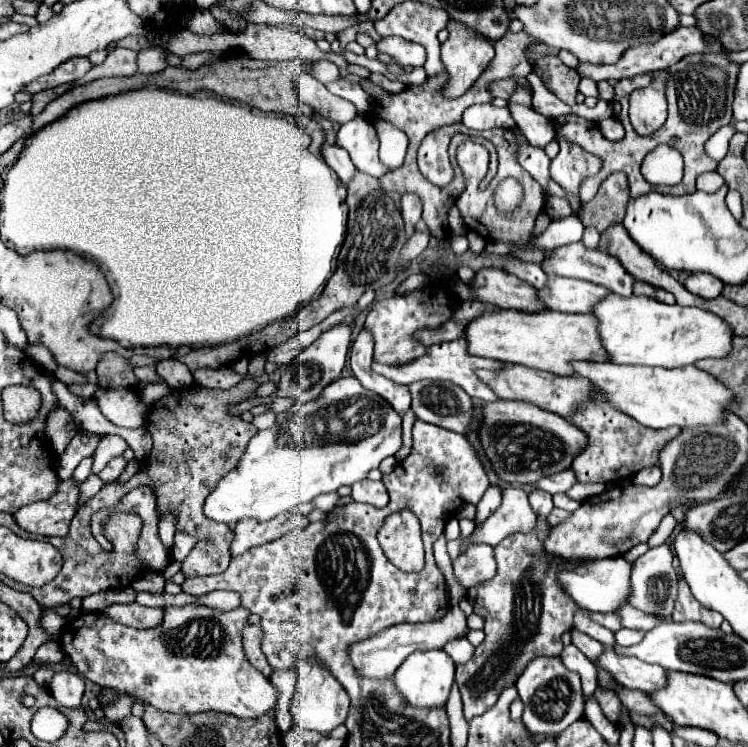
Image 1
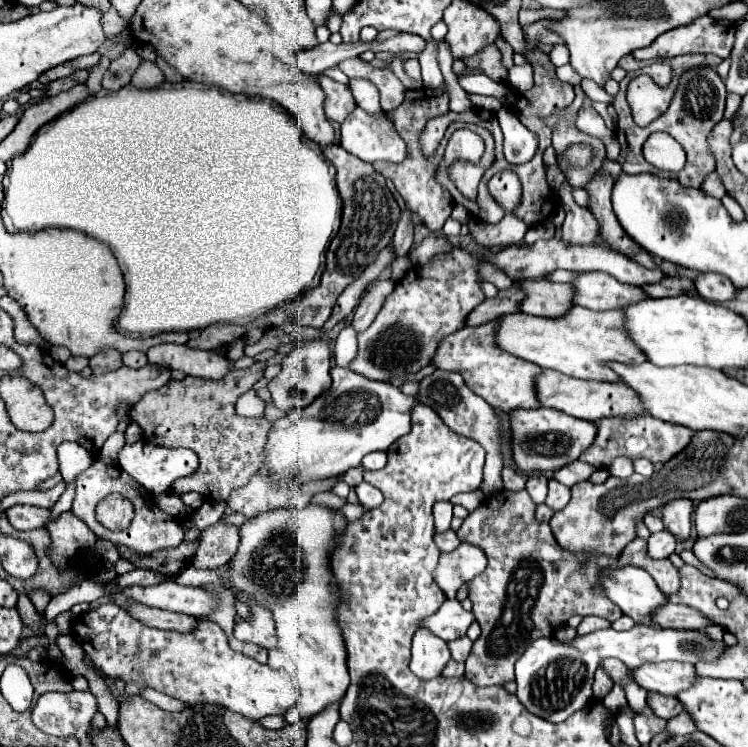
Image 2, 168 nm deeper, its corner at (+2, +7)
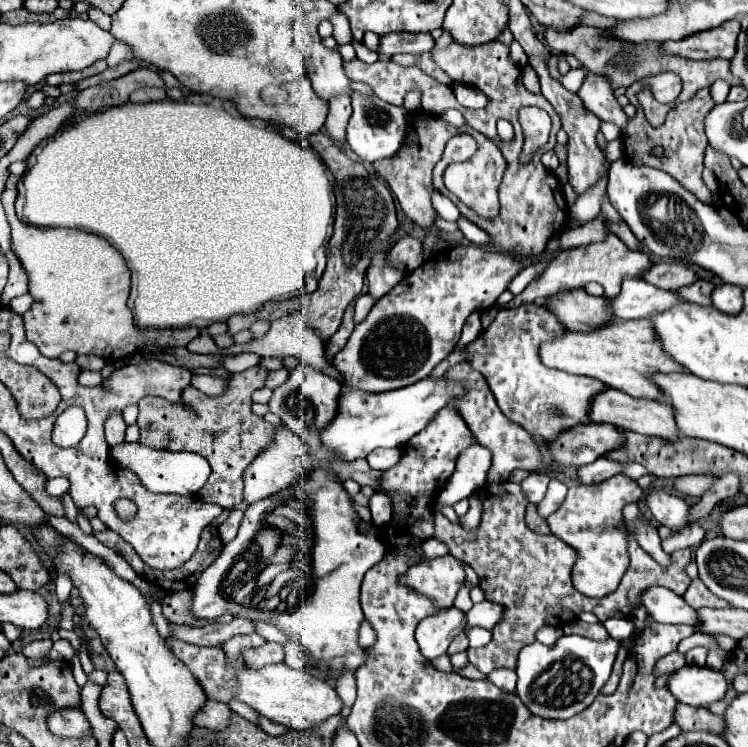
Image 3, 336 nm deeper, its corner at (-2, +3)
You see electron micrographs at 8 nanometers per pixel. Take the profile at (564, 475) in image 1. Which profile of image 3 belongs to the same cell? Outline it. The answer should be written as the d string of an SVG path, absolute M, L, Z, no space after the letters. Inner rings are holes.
M600 457L594 463L580 467L578 469L578 479L584 485L592 485L592 483L600 483L604 479L610 479L610 477L614 477L618 473L622 473L622 463L606 459L606 457Z

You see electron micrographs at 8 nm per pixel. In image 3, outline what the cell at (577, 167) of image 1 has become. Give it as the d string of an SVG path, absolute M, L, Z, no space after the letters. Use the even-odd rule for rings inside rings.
M608 235L606 241L602 243L592 243L586 247L574 247L568 251L560 251L550 265L546 267L546 271L542 273L542 277L538 281L532 281L524 291L522 291L522 303L526 301L542 301L550 295L556 295L558 291L564 289L580 289L586 283L594 281L600 283L604 287L604 295L608 299L614 299L620 293L620 285L624 277L642 277L642 273L646 273L652 267L652 261L646 253L642 251L632 251L628 249L616 235Z

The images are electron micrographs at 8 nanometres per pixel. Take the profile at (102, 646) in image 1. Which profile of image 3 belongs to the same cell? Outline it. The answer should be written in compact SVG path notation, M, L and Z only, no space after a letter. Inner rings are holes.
M166 639L166 641L170 645L170 649L174 651L174 655L180 661L184 661L184 665L198 677L208 699L228 703L228 699L236 697L238 701L250 705L252 709L256 709L260 715L268 717L270 721L282 723L296 731L310 729L342 711L342 699L338 697L332 683L316 679L316 677L308 675L306 671L292 669L286 663L266 665L262 671L254 671L250 667L236 671L226 665L222 647L194 647L194 645L182 643L178 639Z

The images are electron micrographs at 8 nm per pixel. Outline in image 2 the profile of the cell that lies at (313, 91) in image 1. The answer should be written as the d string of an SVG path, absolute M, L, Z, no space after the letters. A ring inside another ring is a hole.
M318 75L318 83L326 93L326 101L324 101L324 111L326 117L330 121L338 121L342 123L344 117L348 117L354 109L356 109L356 101L348 89L348 85L336 83L326 75Z

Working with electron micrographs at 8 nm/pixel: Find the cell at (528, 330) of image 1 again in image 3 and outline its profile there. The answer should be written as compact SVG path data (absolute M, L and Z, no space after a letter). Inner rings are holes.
M634 319L634 321L614 321L606 327L590 333L574 333L568 331L562 339L554 339L540 349L540 357L544 365L562 369L574 375L586 375L604 381L612 389L620 389L638 399L660 399L662 389L648 379L652 373L672 373L686 371L680 363L676 363L662 347L654 325L650 319Z

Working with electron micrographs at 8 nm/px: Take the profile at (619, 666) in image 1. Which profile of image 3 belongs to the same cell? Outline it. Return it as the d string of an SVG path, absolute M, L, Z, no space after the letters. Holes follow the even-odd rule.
M698 665L678 669L668 681L668 689L674 691L674 697L692 707L708 707L710 703L722 701L728 687L730 683L722 671Z

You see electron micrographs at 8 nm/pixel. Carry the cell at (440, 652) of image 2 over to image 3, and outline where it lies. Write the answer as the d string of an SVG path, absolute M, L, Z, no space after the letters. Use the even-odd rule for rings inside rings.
M448 607L432 617L426 617L416 627L416 643L420 653L426 659L436 659L446 653L452 639L464 631L466 627L466 611Z

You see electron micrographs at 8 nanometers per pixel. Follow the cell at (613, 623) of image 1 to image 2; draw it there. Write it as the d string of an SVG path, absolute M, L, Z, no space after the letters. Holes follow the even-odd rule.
M500 491L494 501L484 501L472 511L462 527L456 531L462 541L478 545L486 557L488 567L474 581L470 581L468 599L474 605L474 617L482 627L482 635L474 641L472 653L466 659L464 677L476 687L498 685L514 681L514 663L526 647L538 637L552 637L556 627L564 627L570 615L598 615L608 621L622 617L622 611L606 601L602 593L594 595L598 569L618 565L640 565L646 569L662 593L678 591L678 569L666 561L650 561L646 557L646 541L634 539L618 557L586 555L562 549L550 531L548 523L534 517L534 501L526 491Z

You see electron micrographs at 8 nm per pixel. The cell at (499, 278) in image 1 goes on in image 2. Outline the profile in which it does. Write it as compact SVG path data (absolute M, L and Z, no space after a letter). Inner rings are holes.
M520 279L524 299L520 311L540 317L562 317L570 307L570 283L550 283L546 279Z

